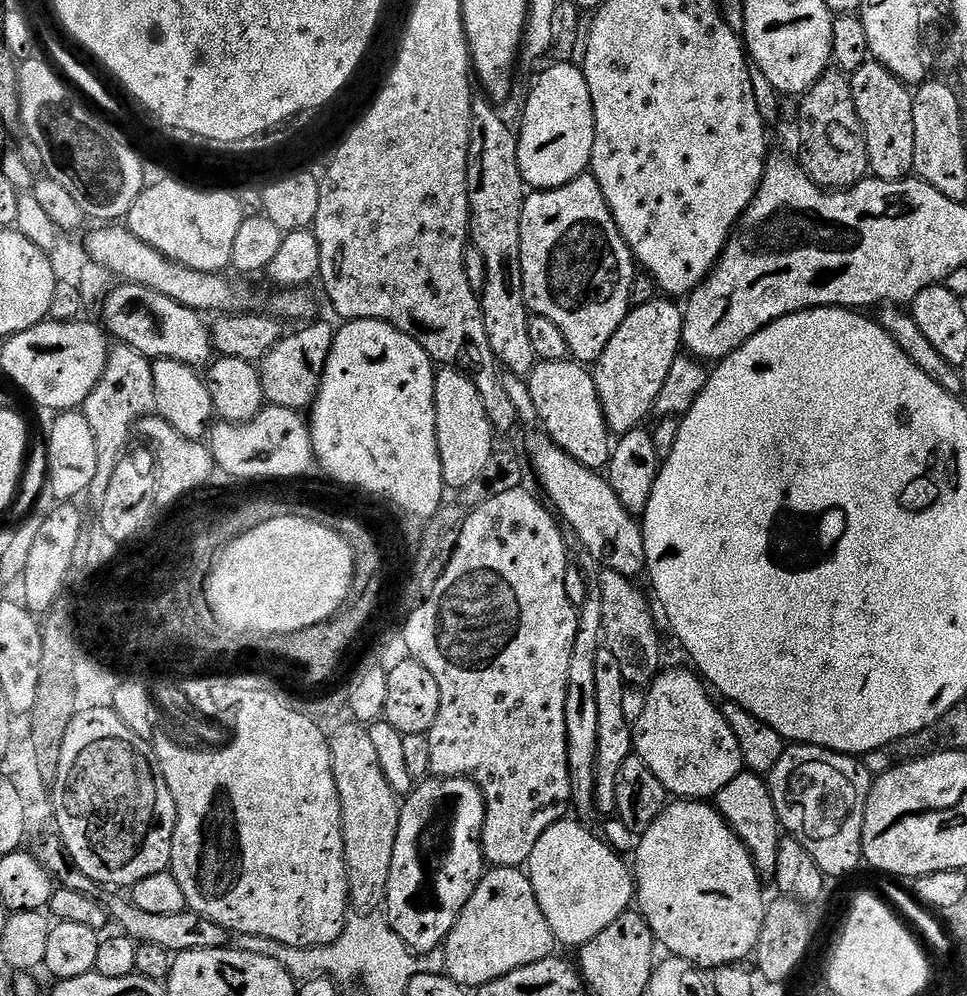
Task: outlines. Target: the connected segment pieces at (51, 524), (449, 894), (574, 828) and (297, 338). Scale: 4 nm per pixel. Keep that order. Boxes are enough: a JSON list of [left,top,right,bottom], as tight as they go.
[[23,502,82,616],[386,776,486,954],[526,818,634,946],[259,323,334,410]]

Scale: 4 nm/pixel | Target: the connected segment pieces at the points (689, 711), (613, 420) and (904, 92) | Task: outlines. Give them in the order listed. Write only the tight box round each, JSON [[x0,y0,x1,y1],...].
[[632,668,745,801],[594,298,684,434],[851,59,914,180]]

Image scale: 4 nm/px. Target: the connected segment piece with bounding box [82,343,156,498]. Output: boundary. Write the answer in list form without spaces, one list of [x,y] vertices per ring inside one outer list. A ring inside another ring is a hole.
[[[117,343],[108,353],[106,370],[98,386],[94,386],[94,390],[82,406],[86,422],[90,422],[90,430],[94,430],[94,446],[98,446],[98,470],[94,474],[94,482],[90,482],[87,490],[89,497],[101,498],[106,494],[115,467],[129,447],[128,436],[133,435],[136,421],[155,409],[156,391],[152,366],[153,361],[138,350]]]

